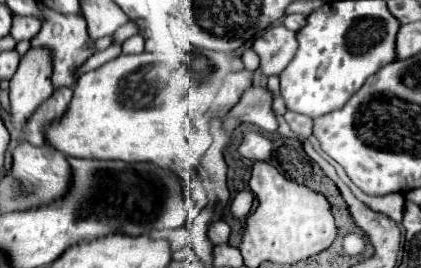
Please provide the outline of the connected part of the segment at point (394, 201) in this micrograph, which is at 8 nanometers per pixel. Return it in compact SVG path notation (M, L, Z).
M351 187L353 195L365 203L369 209L373 211L379 211L387 217L391 217L393 221L401 223L401 217L403 217L403 207L405 207L405 197L401 193L391 193L391 195L383 195L383 197L371 197L371 195L365 195L359 187Z

